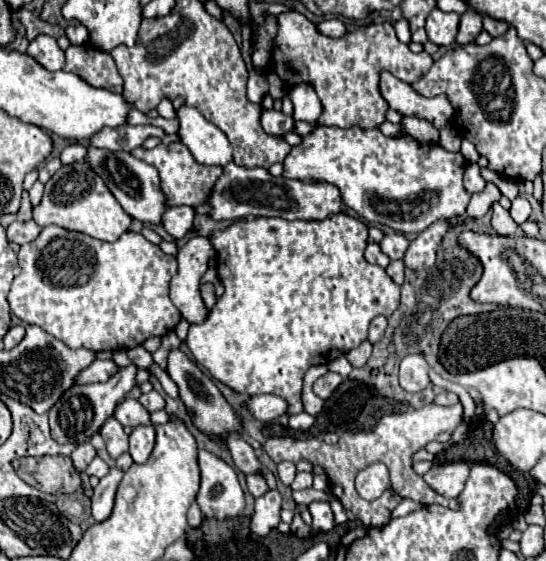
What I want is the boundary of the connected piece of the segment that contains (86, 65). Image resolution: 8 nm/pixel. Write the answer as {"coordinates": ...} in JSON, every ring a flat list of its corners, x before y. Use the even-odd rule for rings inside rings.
{"coordinates":[[89,44,71,45,65,51,65,57,65,71,79,75,83,81,91,83,91,87,107,89,111,93,123,91,123,79,119,77,115,61,109,53]]}

